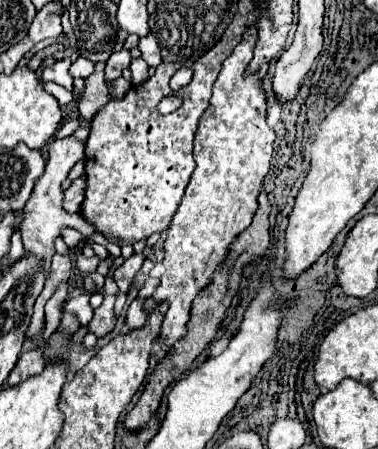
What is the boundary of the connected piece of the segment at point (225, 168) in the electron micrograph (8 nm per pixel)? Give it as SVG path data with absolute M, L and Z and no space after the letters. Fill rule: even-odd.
M250 28L226 58L214 82L210 106L204 110L194 134L196 170L192 172L190 184L186 186L164 242L166 272L160 278L156 292L144 302L146 312L154 310L160 302L168 302L170 306L158 336L158 340L166 344L166 354L170 354L174 344L186 336L192 302L224 264L232 240L250 226L258 208L256 198L260 194L262 180L270 168L272 142L276 136L266 124L266 96L258 82L258 74L244 76L244 70L252 60L254 44L256 32Z

